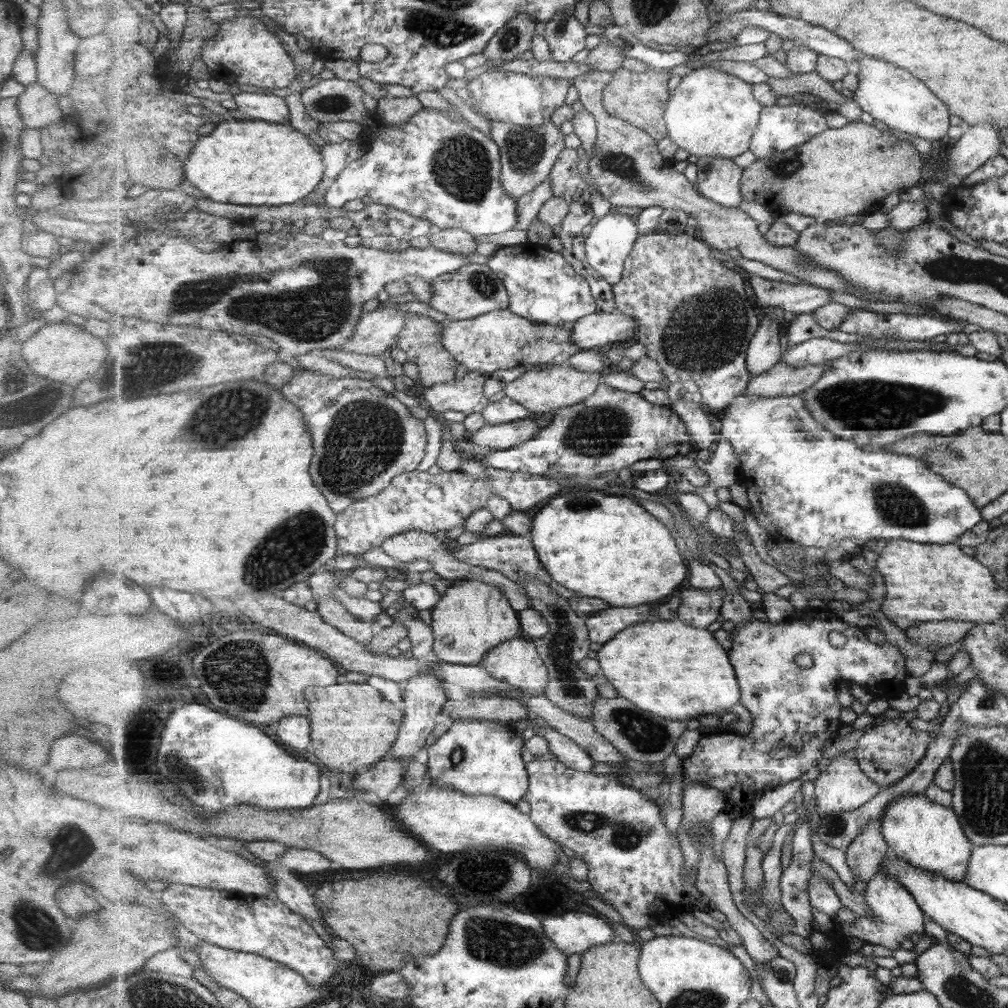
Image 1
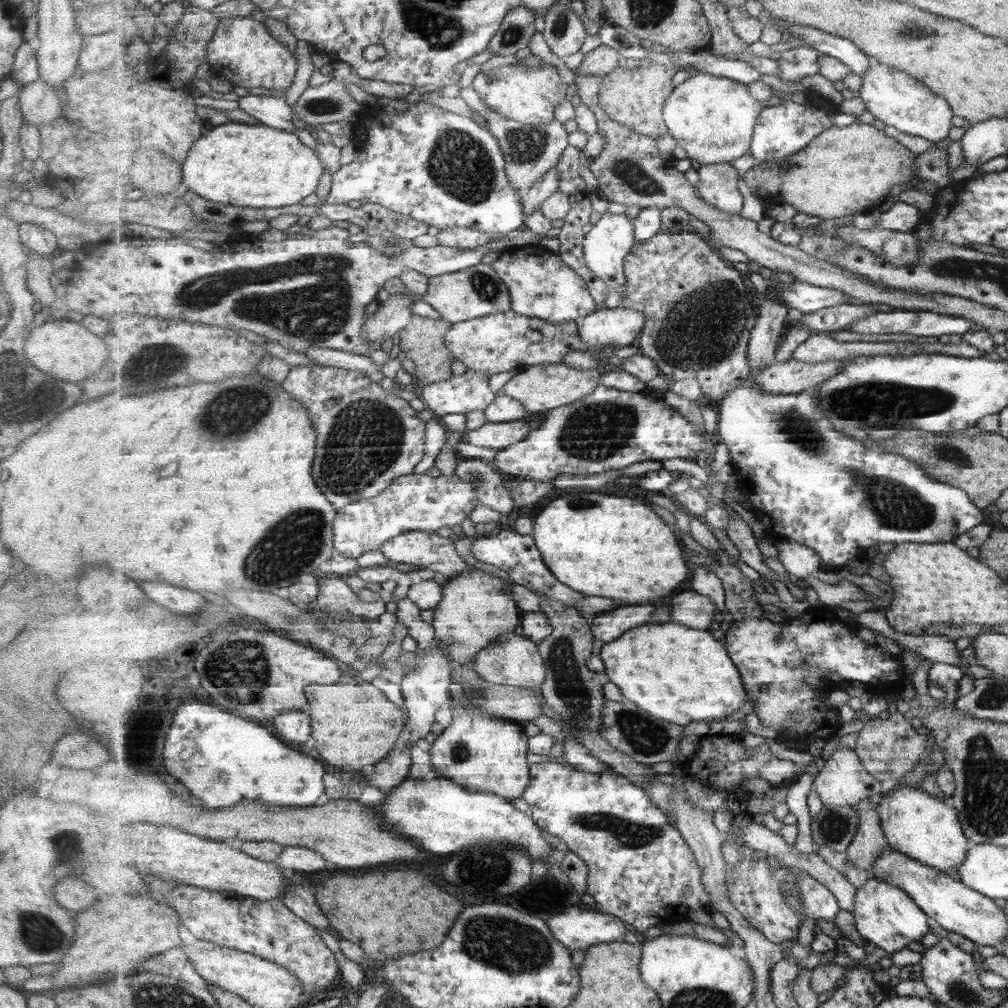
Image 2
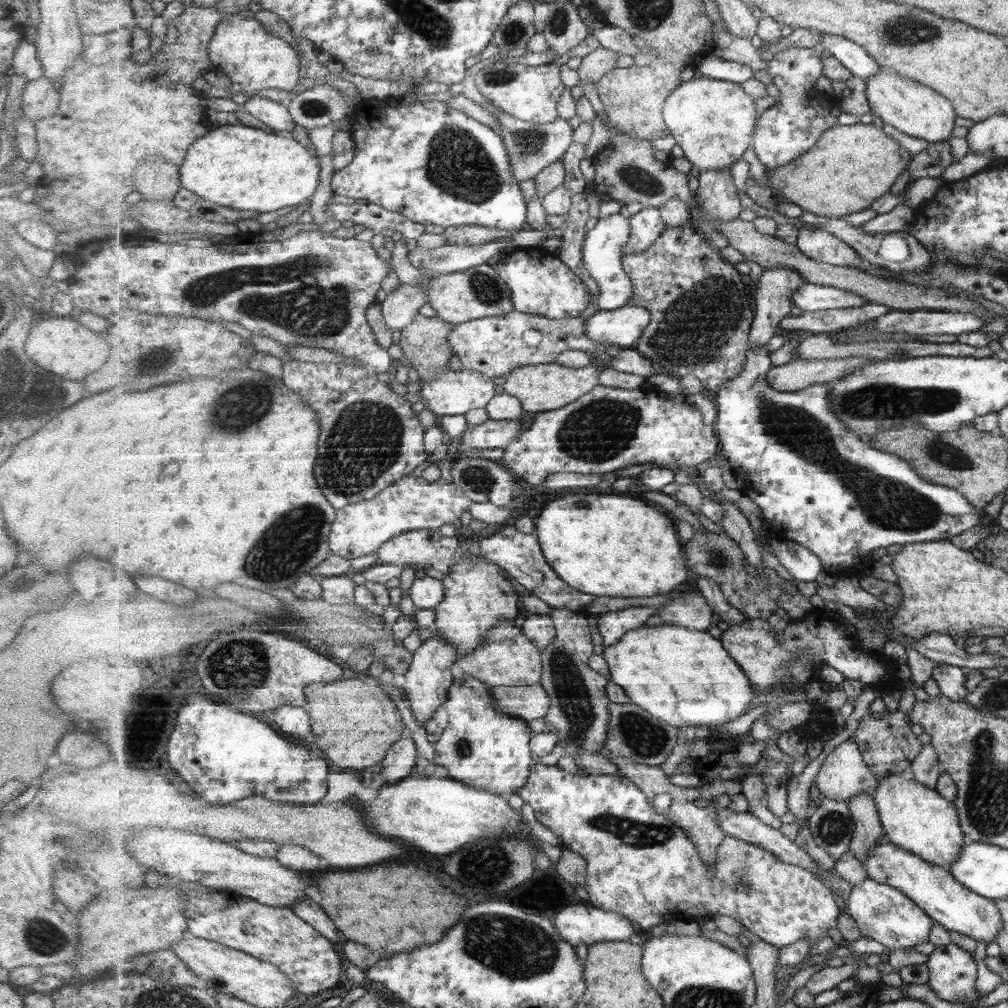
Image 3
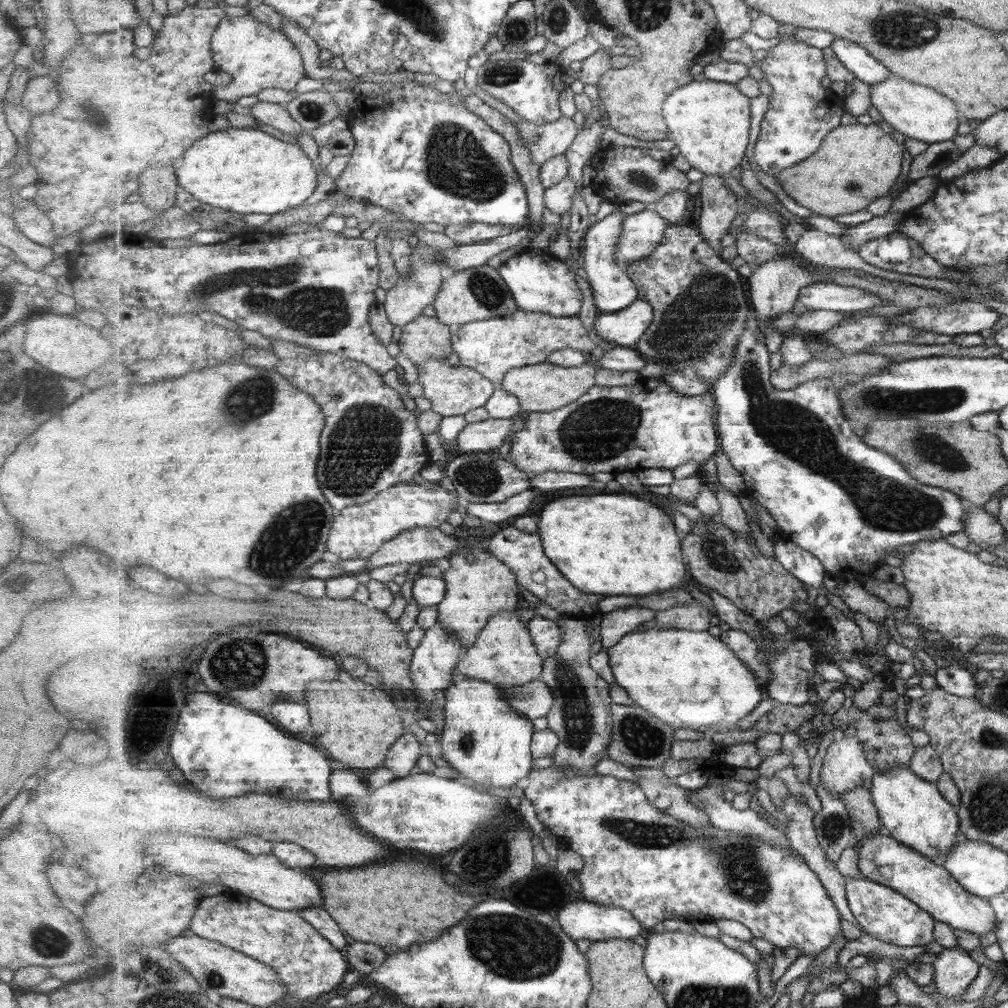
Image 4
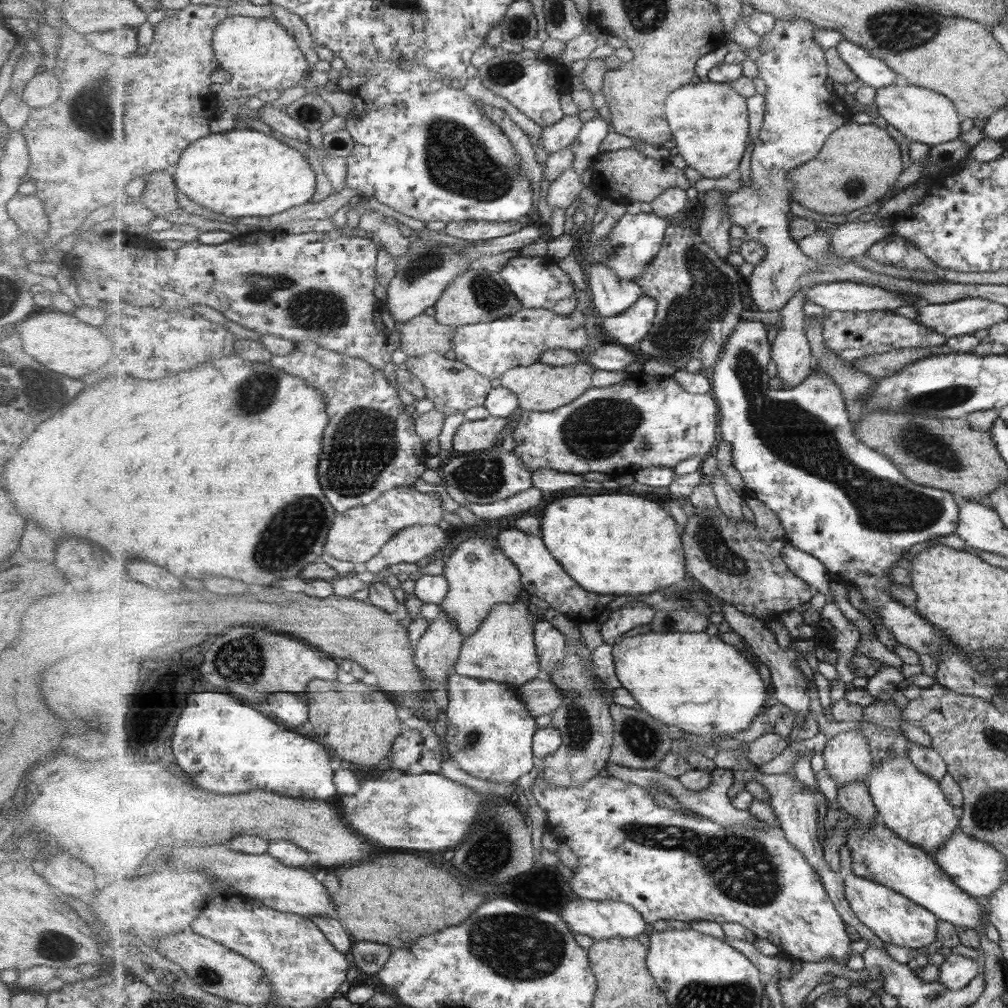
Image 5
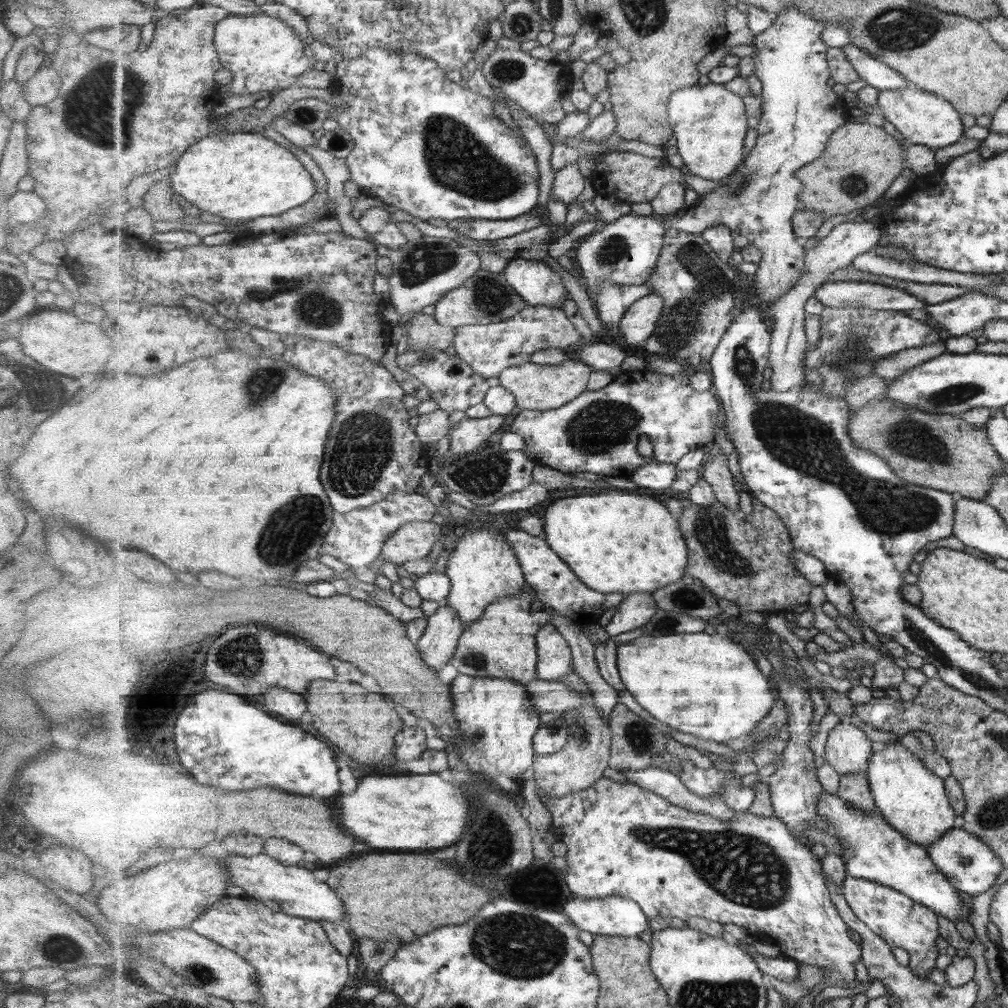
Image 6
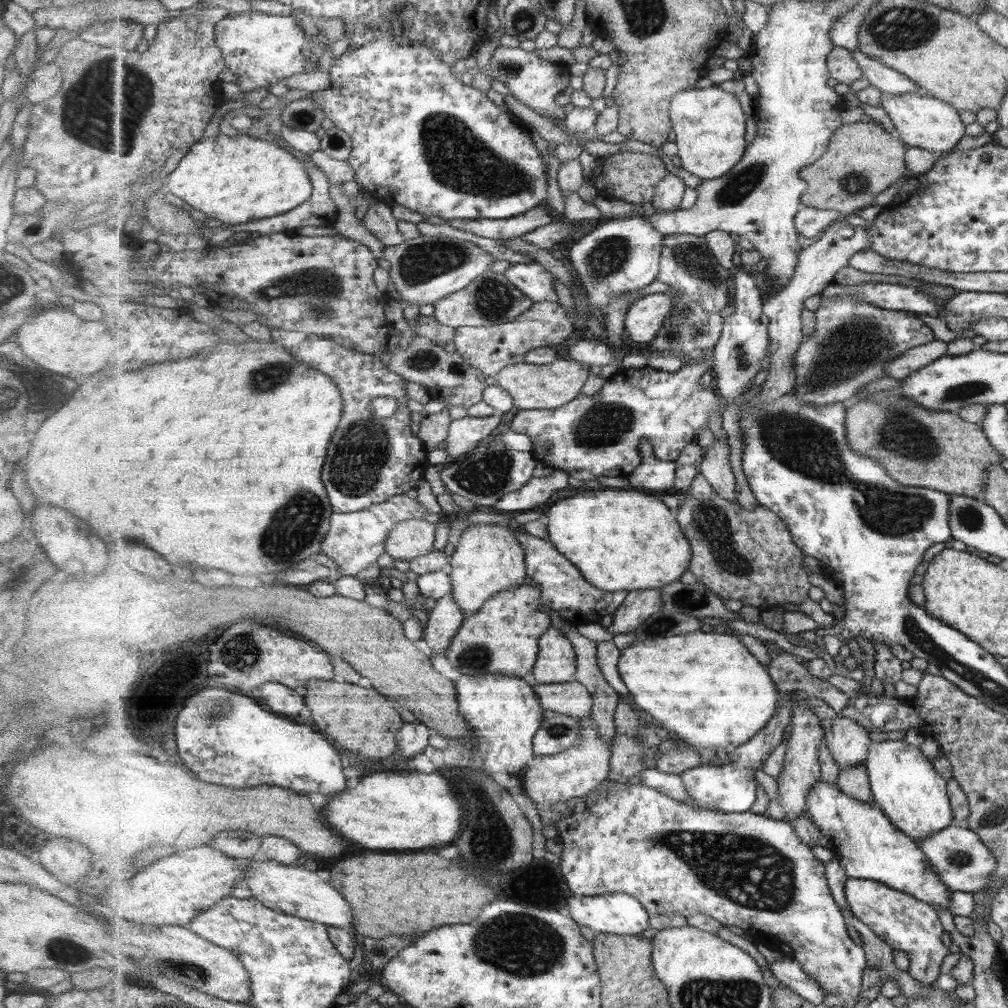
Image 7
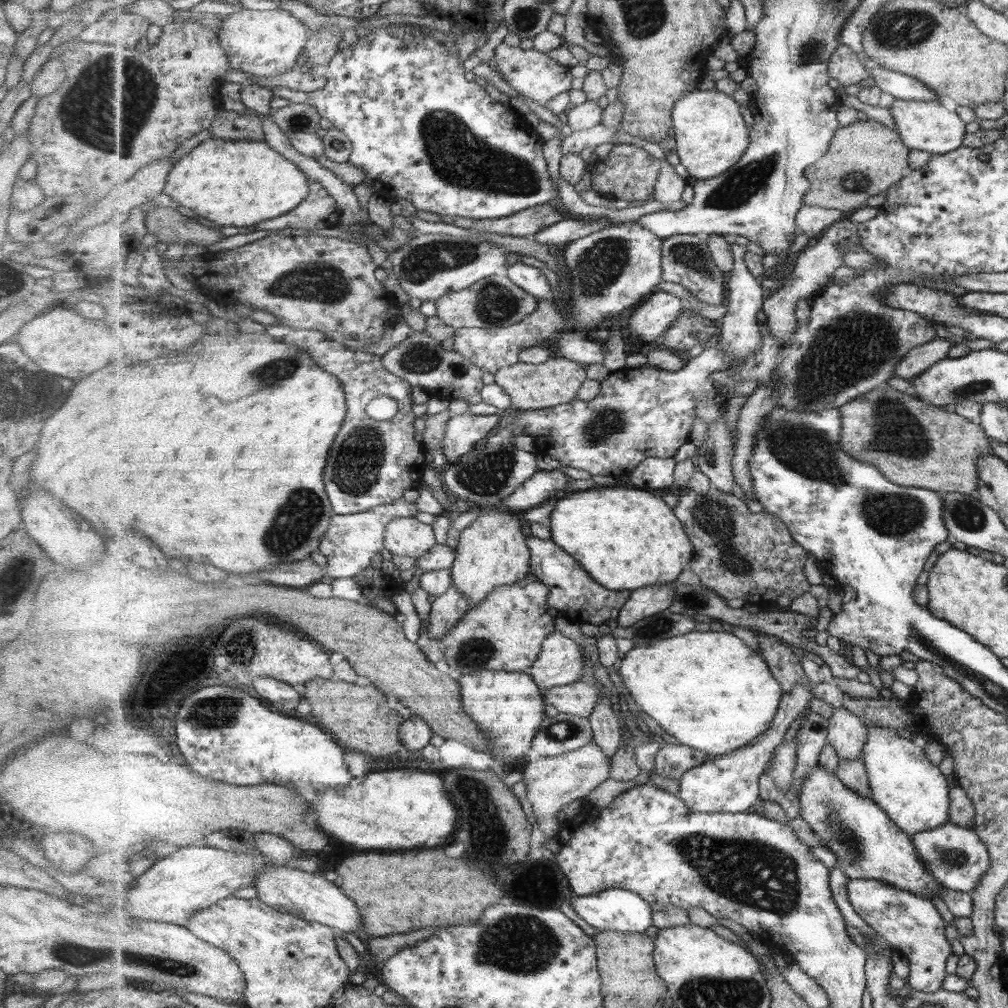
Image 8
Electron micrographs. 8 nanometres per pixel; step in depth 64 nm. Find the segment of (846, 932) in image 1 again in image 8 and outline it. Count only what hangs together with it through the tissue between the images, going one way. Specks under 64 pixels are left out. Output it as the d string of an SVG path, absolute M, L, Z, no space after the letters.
M851 879L848 898L856 912L893 948L899 948L909 962L907 985L915 991L937 992L943 989L947 974L947 960L953 956L951 942L947 940L947 922L937 906L913 892L874 879Z

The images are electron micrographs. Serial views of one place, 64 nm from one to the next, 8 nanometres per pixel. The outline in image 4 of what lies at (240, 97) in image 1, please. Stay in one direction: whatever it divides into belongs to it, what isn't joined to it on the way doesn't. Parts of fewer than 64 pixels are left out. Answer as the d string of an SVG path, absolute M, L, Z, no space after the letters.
M259 101L251 106L250 114L256 120L269 124L281 133L286 133L293 137L299 136L299 134L306 131L291 116L284 104Z

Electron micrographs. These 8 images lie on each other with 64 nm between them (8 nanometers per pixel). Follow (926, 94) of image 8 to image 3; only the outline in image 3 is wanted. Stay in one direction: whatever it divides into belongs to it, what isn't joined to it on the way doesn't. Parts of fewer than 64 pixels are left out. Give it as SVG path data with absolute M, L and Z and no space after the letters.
M823 33L821 43L819 49L824 54L835 56L854 73L854 76L867 79L881 72L881 64L875 58L872 58L863 46L856 44L852 40L839 35Z

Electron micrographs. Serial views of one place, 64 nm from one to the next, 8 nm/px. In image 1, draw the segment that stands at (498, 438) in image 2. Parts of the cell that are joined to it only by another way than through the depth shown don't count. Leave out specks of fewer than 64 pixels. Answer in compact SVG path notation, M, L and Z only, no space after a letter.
M524 419L509 424L487 424L472 434L472 442L490 451L507 451L528 440L535 439L541 432L537 422Z

